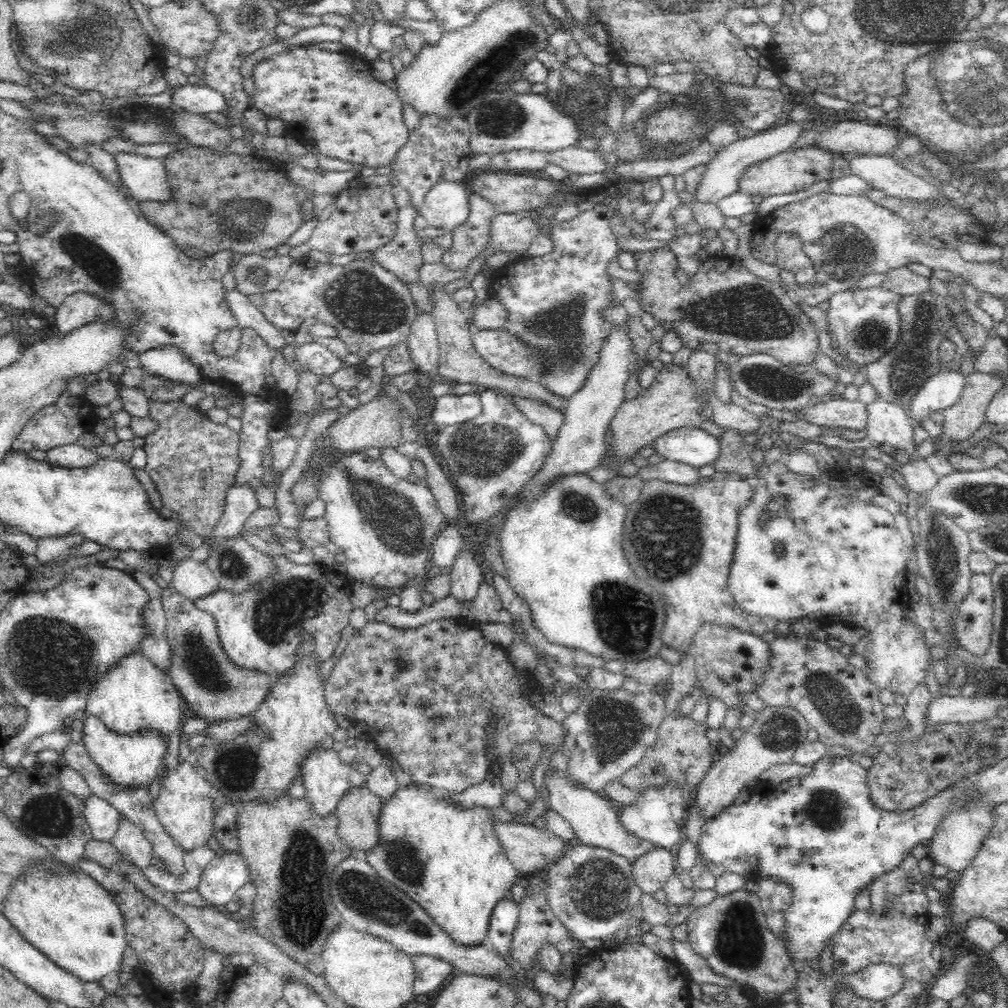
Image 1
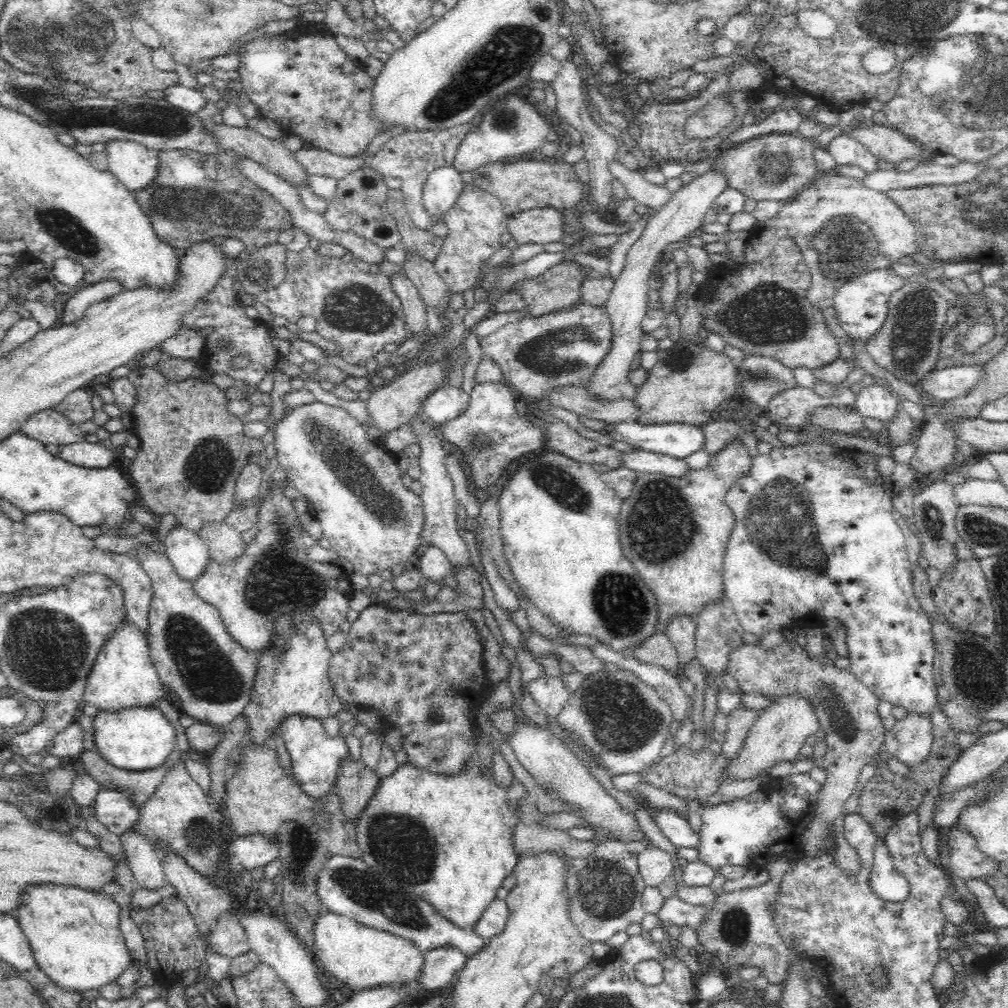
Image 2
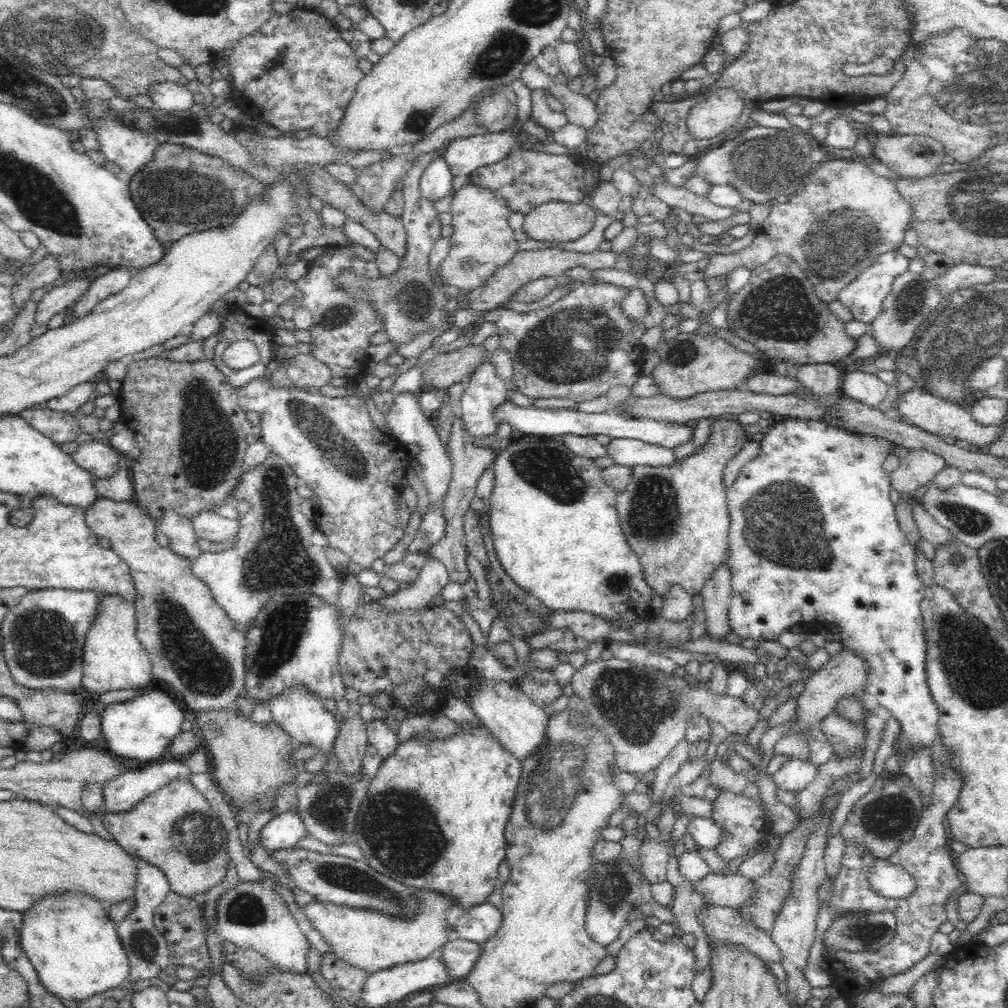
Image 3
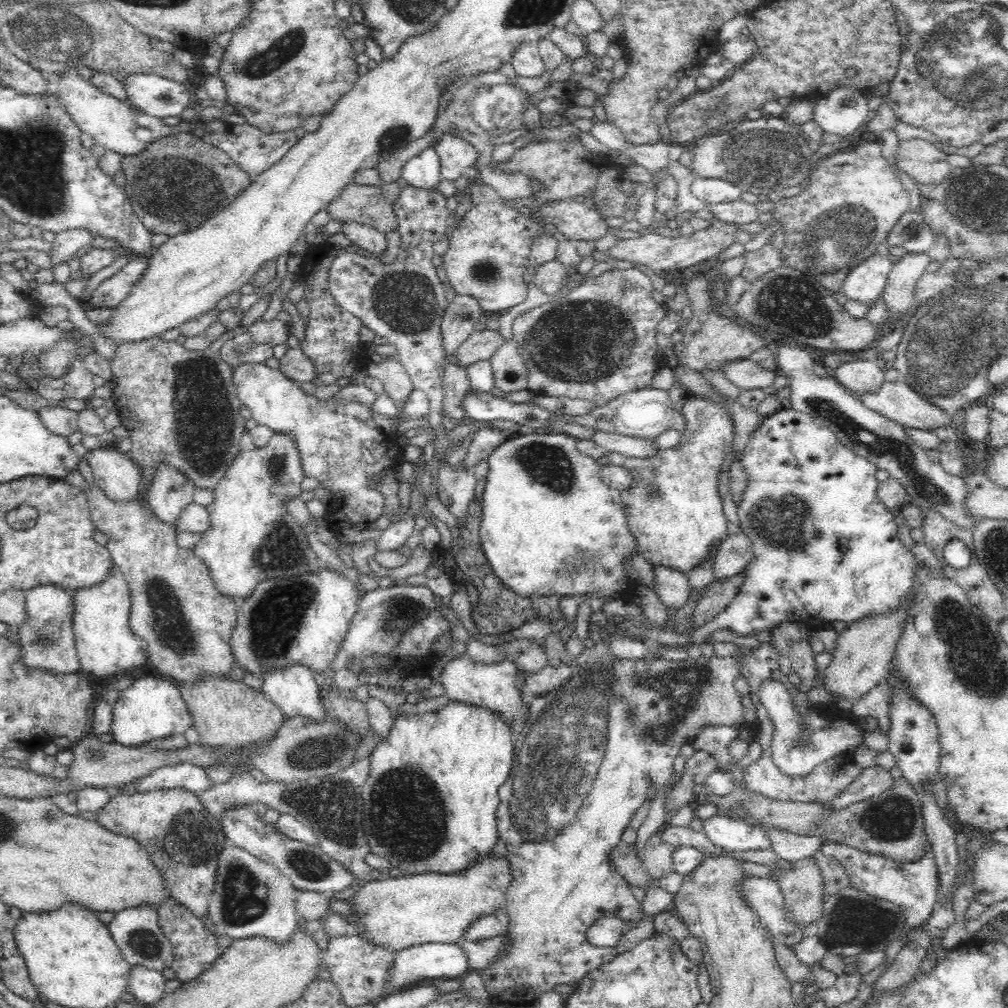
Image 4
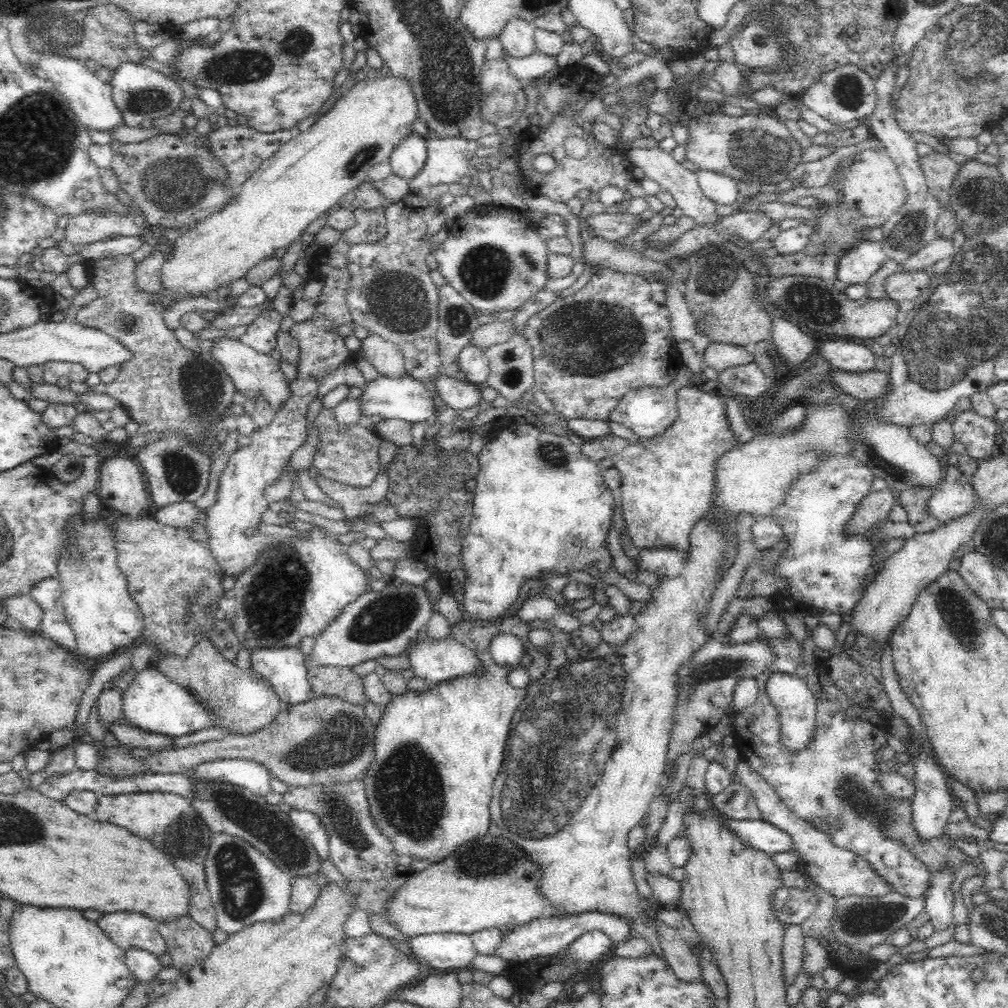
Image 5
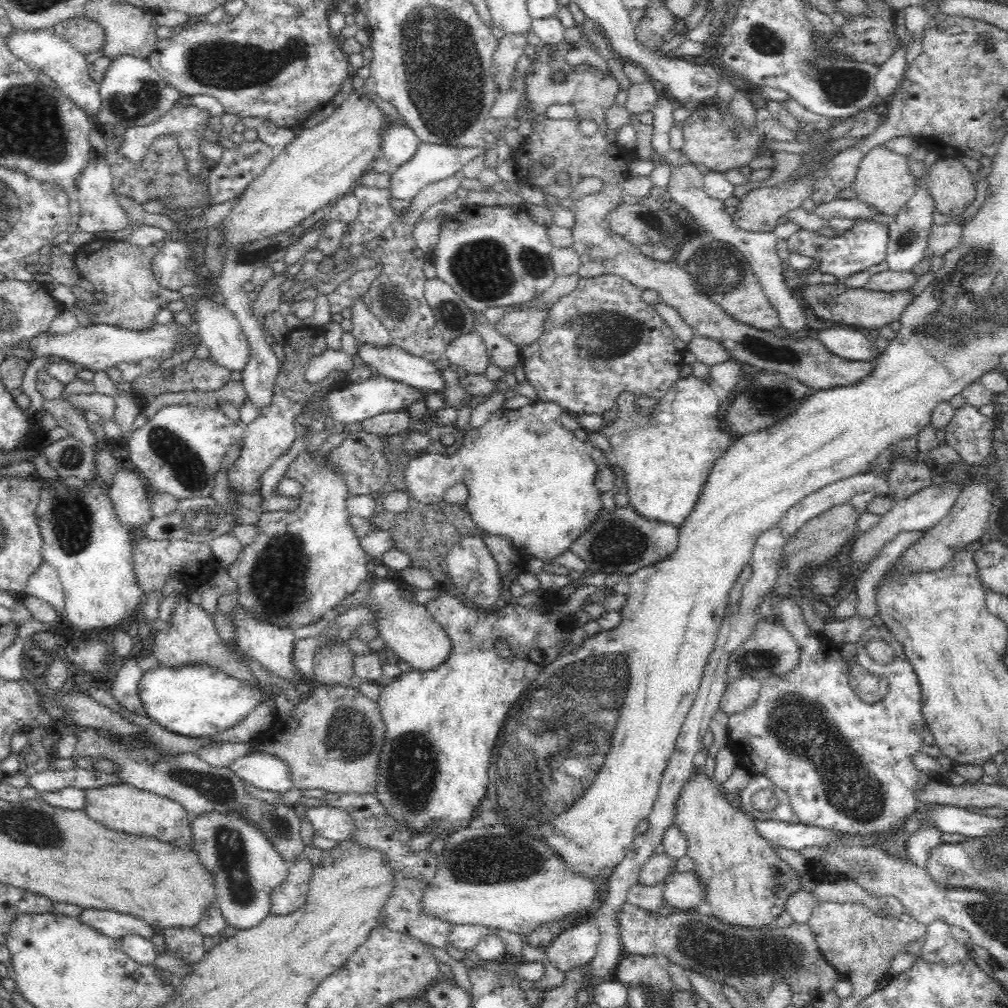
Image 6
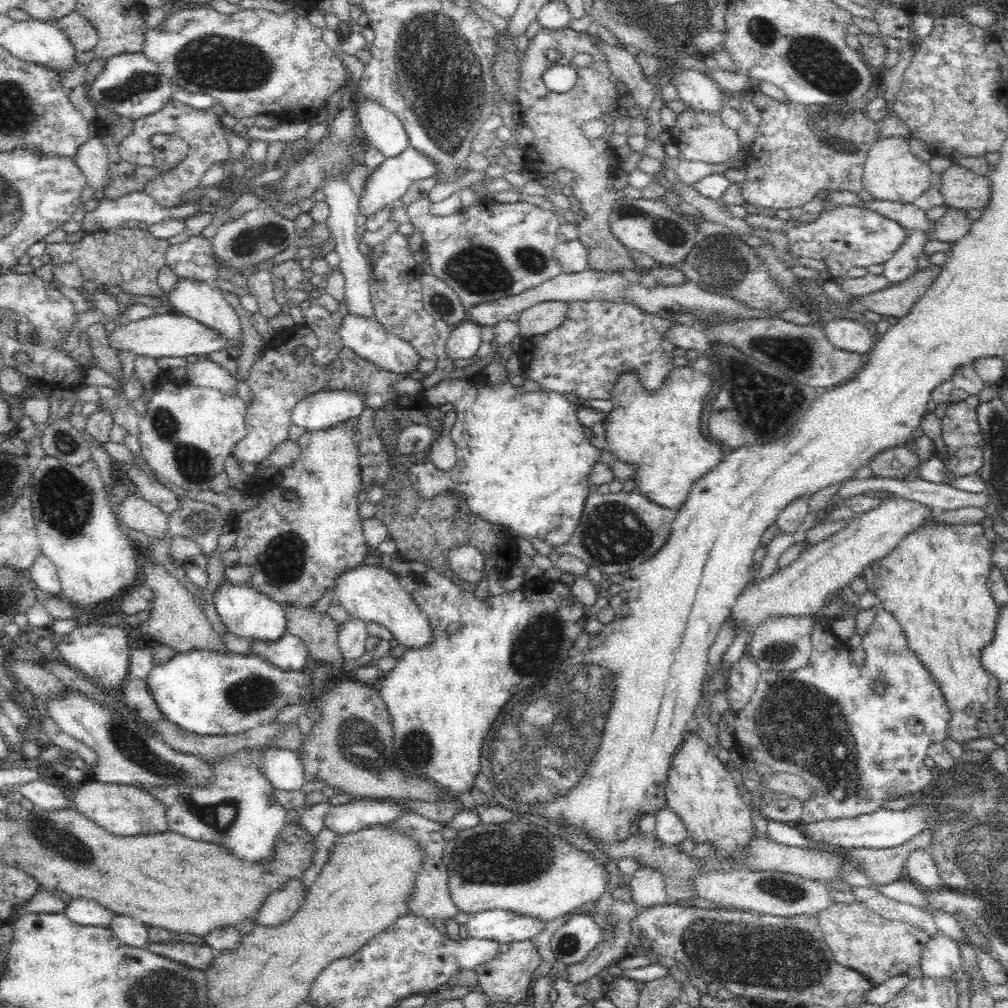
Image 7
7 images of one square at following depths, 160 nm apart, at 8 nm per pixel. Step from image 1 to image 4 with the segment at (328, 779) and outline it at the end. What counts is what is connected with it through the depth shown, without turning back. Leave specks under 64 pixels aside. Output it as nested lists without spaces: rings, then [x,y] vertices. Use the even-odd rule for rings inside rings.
[[[296,663],[274,669],[260,676],[264,680],[261,690],[285,716],[309,716],[314,720],[326,718],[314,673],[307,666]]]

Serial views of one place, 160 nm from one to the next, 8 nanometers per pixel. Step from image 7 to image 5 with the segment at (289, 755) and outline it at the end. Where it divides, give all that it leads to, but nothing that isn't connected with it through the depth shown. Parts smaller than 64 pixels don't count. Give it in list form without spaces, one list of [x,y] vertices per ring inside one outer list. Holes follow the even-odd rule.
[[[219,759],[198,764],[189,770],[197,780],[221,780],[250,789],[265,797],[273,792],[270,782],[274,777],[262,764],[243,759]]]

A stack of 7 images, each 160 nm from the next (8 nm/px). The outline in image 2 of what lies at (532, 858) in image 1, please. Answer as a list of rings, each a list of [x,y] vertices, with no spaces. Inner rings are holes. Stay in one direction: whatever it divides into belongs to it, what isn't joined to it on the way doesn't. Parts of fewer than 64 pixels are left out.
[[[522,821],[514,827],[513,832],[514,848],[517,854],[538,854],[538,852],[544,852],[549,850],[550,852],[557,852],[567,858],[578,858],[590,856],[597,847],[596,840],[578,840],[570,836],[567,830],[561,831],[560,829],[554,829],[553,826],[542,827],[536,822]]]

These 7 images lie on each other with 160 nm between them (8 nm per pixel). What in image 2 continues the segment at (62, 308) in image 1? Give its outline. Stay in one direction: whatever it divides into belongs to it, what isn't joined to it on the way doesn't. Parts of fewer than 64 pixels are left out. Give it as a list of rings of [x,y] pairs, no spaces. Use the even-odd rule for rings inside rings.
[[[116,279],[100,280],[100,282],[86,285],[82,288],[77,288],[76,292],[68,298],[64,314],[62,314],[63,324],[70,324],[76,322],[79,318],[84,316],[84,313],[96,301],[110,298],[114,294],[124,291],[122,283],[118,283]]]

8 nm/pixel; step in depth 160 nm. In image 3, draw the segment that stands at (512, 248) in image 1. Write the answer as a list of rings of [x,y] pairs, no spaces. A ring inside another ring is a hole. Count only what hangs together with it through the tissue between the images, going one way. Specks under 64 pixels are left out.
[[[584,200],[575,204],[549,201],[523,216],[523,229],[534,240],[570,242],[592,230],[595,211]]]

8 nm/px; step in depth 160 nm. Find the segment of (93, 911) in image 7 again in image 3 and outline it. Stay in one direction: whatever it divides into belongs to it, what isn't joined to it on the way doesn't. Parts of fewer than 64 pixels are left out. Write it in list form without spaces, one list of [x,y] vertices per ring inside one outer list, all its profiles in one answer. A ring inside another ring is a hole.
[[[136,858],[136,861],[138,867],[136,892],[134,894],[136,902],[134,902],[132,910],[122,920],[116,922],[116,933],[118,933],[118,937],[122,941],[122,948],[129,958],[129,965],[131,966],[129,979],[138,985],[139,983],[146,983],[148,980],[155,981],[160,972],[174,962],[170,956],[168,941],[156,928],[154,922],[156,908],[166,900],[166,896],[170,892],[168,879],[158,867],[153,867],[152,864],[148,864],[142,859]]]

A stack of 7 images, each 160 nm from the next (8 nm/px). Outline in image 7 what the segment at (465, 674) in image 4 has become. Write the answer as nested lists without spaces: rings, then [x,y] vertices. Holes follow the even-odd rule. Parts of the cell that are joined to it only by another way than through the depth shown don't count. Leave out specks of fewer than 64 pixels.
[[[358,564],[346,568],[334,580],[334,596],[349,614],[362,619],[364,623],[378,622],[385,626],[398,643],[408,649],[423,648],[433,640],[433,635],[422,610],[414,603],[408,591],[398,584],[398,575],[385,565]]]

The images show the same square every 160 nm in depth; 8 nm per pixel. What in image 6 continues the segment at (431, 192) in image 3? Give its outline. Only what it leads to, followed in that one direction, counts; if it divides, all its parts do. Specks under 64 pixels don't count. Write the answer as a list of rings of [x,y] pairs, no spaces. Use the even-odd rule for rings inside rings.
[[[389,123],[383,133],[381,153],[392,168],[396,168],[416,153],[419,144],[418,138],[409,126]]]

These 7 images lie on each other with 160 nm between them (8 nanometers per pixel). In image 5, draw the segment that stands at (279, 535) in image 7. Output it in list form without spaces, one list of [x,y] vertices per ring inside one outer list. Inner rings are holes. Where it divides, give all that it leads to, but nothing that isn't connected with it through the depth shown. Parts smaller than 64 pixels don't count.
[[[314,524],[307,535],[281,538],[268,546],[244,572],[236,574],[234,587],[221,596],[218,609],[221,618],[240,640],[254,651],[261,647],[298,647],[305,636],[315,638],[344,609],[346,604],[366,592],[370,584],[368,571],[362,570],[346,553],[342,537],[328,533]]]

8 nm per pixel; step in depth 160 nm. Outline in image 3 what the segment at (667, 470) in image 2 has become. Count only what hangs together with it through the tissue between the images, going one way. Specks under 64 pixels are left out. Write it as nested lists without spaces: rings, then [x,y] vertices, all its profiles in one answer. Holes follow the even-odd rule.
[[[612,438],[605,447],[614,462],[622,466],[664,466],[676,462],[677,459],[671,449],[634,438]]]

